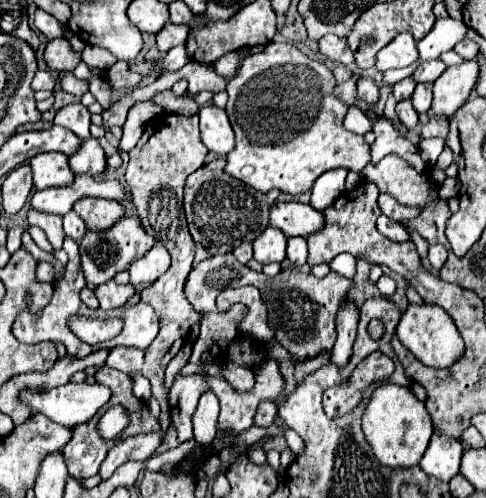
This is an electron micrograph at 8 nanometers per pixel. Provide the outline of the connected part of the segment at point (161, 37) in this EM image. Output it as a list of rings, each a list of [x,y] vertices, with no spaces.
[[[168,22],[158,34],[156,34],[156,46],[160,52],[168,52],[170,48],[186,42],[190,32],[190,26],[176,26],[172,22]]]

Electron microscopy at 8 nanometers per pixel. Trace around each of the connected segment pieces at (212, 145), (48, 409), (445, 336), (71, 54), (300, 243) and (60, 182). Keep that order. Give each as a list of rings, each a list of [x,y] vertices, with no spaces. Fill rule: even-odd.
[[[204,106],[198,112],[202,142],[210,152],[226,156],[234,148],[234,130],[226,116],[226,110],[216,106]]]
[[[74,382],[52,388],[48,392],[32,392],[28,388],[20,392],[20,398],[30,404],[32,410],[42,412],[50,420],[68,428],[86,424],[104,404],[108,404],[110,396],[112,390],[108,386]]]
[[[410,304],[398,322],[396,336],[398,336],[402,346],[406,346],[424,366],[430,366],[430,368],[448,368],[456,360],[460,360],[460,356],[464,356],[462,336],[458,334],[450,316],[438,306],[430,306],[430,304],[414,306],[414,304]]]
[[[56,38],[56,40],[46,44],[44,60],[46,60],[50,70],[72,72],[76,68],[76,64],[80,62],[80,56],[70,48],[66,38]]]
[[[300,236],[288,238],[288,260],[300,268],[306,264],[306,258],[308,258],[306,238],[300,238]]]
[[[60,152],[36,154],[34,158],[30,158],[30,168],[34,186],[38,190],[50,186],[68,186],[74,180],[74,174],[68,166],[68,156]]]

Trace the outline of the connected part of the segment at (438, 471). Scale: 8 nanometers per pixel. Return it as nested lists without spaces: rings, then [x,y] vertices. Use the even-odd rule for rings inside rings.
[[[432,434],[430,446],[418,466],[428,476],[436,476],[438,480],[450,482],[460,472],[460,458],[462,458],[462,444],[458,440]]]

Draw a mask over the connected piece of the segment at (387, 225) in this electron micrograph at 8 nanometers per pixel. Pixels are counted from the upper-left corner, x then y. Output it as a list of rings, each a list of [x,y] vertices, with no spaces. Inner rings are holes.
[[[380,216],[380,218],[378,218],[376,228],[378,228],[380,234],[384,234],[386,238],[390,238],[392,242],[406,242],[406,240],[410,240],[406,228],[400,226],[400,224],[394,222],[394,220],[388,220],[386,216]]]

